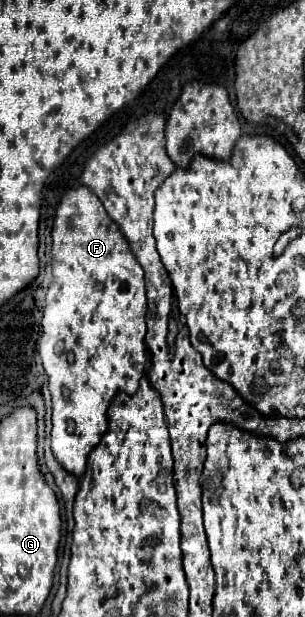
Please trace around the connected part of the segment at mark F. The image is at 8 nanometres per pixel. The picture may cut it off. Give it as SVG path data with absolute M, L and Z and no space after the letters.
M77 187L77 189L69 189L63 197L61 203L57 207L57 215L55 215L55 223L53 223L53 281L51 287L47 291L47 305L43 311L43 321L41 321L41 339L39 339L39 355L43 361L43 369L47 371L49 377L49 393L51 393L51 401L53 401L53 429L51 429L51 451L55 455L55 459L65 467L65 471L69 471L75 477L81 477L85 473L87 467L87 457L93 451L93 447L101 441L101 435L105 435L107 431L107 409L109 403L115 399L115 395L119 391L127 391L129 395L137 391L139 387L139 379L145 373L145 333L147 333L147 325L145 325L145 313L147 313L147 297L145 297L145 285L143 285L143 269L137 263L135 255L129 249L127 239L121 235L119 227L113 223L113 219L109 219L103 203L97 199L97 195L93 195L93 191L89 191L87 187Z

